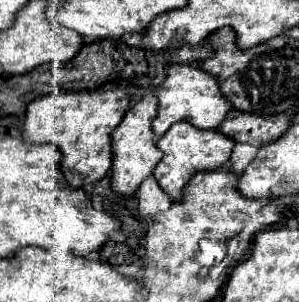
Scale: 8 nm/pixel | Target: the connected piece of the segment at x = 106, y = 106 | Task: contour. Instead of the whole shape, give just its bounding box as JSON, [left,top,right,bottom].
[21,88,129,188]

